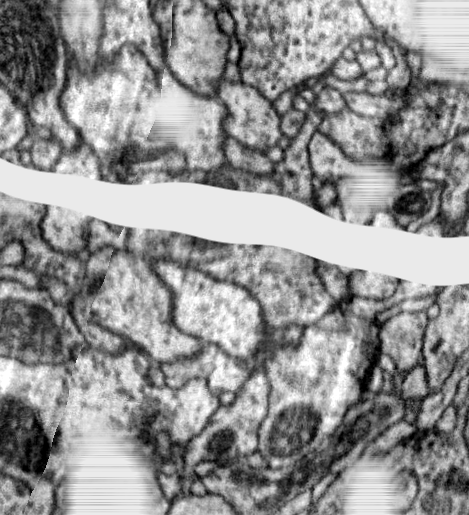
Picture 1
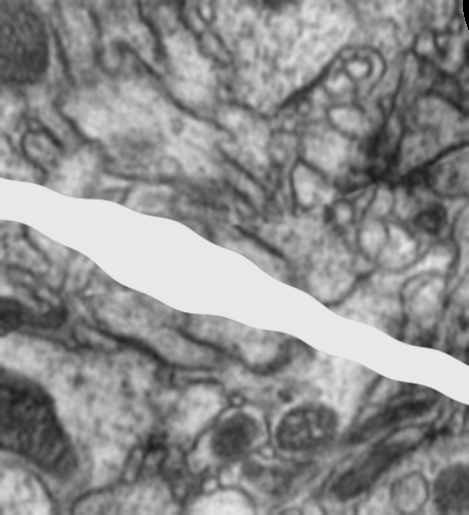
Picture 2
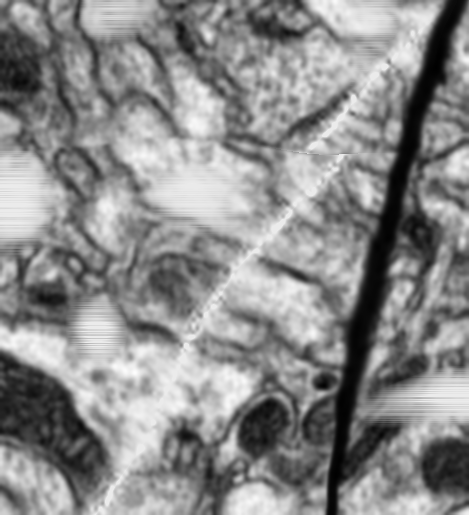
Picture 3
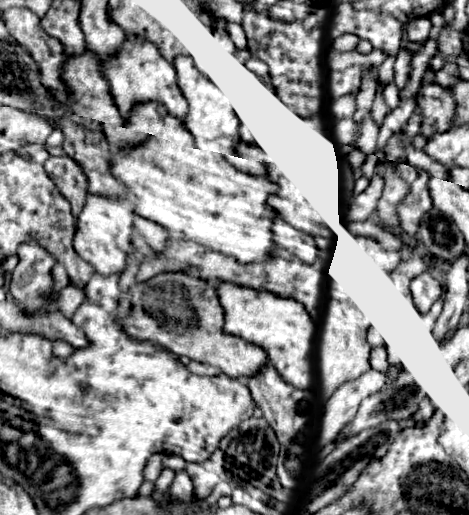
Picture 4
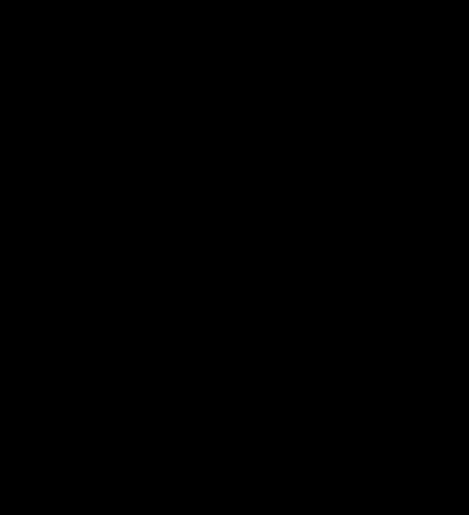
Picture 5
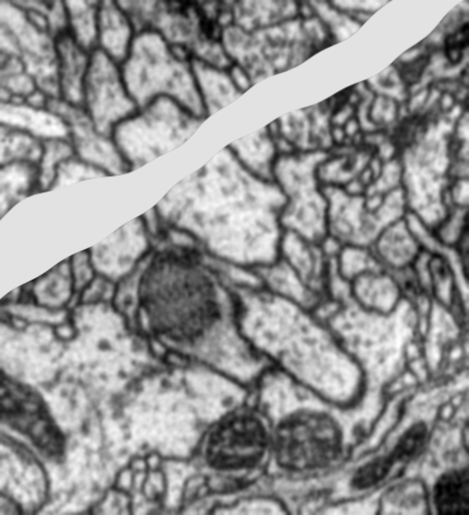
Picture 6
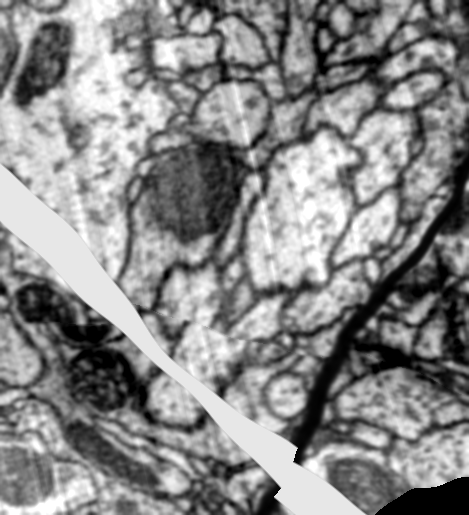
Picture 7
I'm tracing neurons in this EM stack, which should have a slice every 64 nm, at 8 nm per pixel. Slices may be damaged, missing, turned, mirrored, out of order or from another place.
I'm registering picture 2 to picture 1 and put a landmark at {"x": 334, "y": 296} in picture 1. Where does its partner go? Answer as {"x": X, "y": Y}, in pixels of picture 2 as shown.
{"x": 355, "y": 275}

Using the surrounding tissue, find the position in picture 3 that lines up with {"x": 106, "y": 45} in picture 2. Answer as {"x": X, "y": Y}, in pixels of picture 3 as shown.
{"x": 101, "y": 66}

